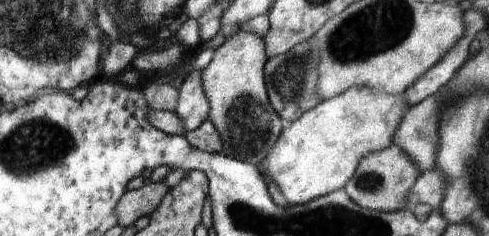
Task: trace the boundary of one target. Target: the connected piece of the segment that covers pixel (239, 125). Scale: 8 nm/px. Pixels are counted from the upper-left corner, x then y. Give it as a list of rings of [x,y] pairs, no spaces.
[[[238,30],[234,36],[226,38],[222,46],[215,50],[212,61],[202,69],[202,88],[210,102],[208,119],[220,134],[221,153],[256,166],[268,156],[272,146],[279,140],[280,133],[283,132],[282,119],[267,95],[266,64],[264,37]]]

